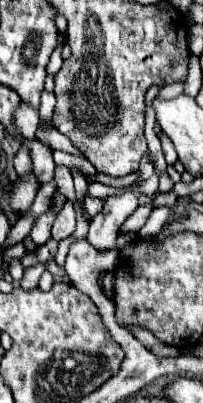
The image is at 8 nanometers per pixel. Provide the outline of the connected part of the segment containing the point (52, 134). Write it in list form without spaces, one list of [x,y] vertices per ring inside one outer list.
[[[56,128],[38,130],[38,132],[36,132],[36,138],[38,138],[42,144],[46,144],[48,148],[52,148],[52,150],[64,150],[64,152],[85,158],[85,155],[78,150],[78,148],[72,146],[72,142],[70,142],[66,136],[62,136]]]

